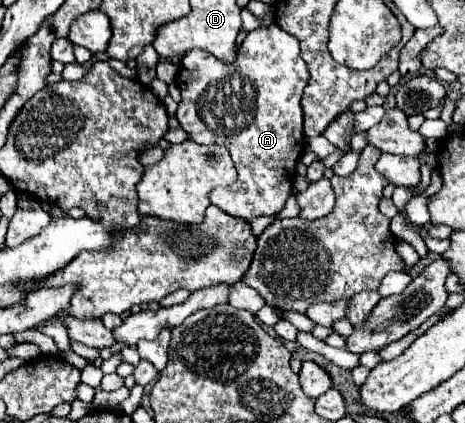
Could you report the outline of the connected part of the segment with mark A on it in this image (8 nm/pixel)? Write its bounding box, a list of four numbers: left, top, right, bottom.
[176,24,308,222]

